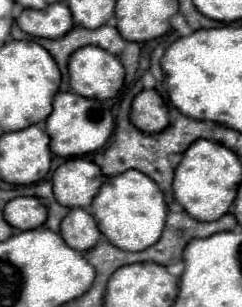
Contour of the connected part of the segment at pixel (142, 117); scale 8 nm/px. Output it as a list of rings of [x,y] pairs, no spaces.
[[[142,90],[132,102],[130,120],[142,132],[162,132],[168,126],[168,106],[156,90]]]

